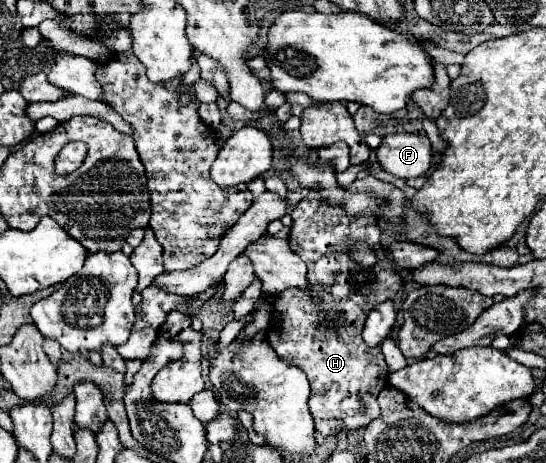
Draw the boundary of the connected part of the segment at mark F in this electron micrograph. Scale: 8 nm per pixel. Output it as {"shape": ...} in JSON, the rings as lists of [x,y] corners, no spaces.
{"shape":[[[415,133],[387,135],[375,153],[381,167],[401,179],[421,177],[431,167],[431,143]]]}

